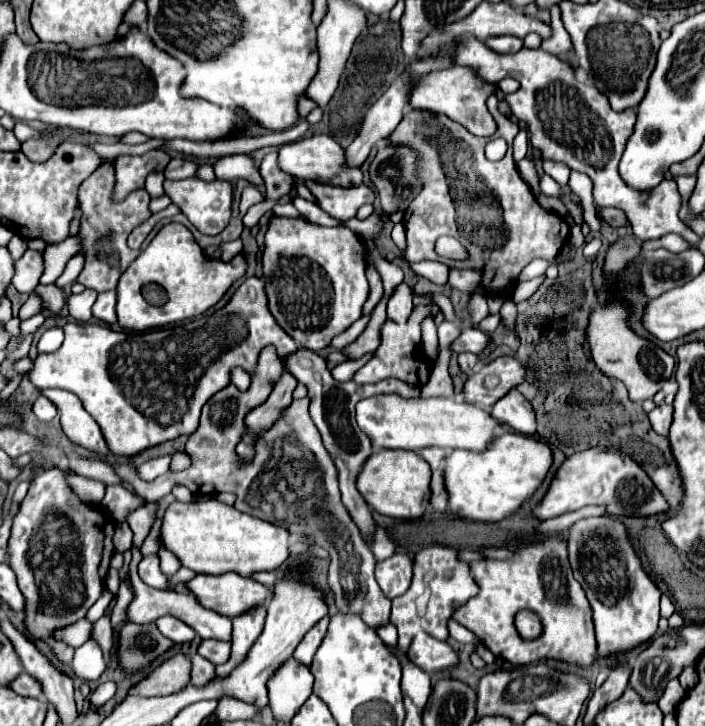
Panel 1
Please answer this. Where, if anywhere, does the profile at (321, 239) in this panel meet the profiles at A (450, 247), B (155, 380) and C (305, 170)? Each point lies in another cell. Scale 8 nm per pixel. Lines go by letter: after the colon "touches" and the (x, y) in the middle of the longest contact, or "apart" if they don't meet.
A: apart
B: touches (274, 316)
C: apart

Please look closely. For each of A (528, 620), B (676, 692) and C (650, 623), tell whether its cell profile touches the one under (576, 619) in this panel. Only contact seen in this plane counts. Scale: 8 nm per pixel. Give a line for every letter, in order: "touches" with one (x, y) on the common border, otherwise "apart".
A: touches (518, 631)
B: apart
C: touches (585, 595)

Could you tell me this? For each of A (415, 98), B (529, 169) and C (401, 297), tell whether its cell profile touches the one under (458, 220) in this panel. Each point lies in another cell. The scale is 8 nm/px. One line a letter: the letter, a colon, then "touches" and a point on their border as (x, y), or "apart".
A: touches (459, 122)
B: touches (526, 183)
C: apart

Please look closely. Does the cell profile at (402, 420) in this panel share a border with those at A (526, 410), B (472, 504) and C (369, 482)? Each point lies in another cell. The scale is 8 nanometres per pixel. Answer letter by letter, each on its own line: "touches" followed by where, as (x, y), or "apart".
A: touches (493, 416)
B: touches (472, 449)
C: touches (395, 449)

